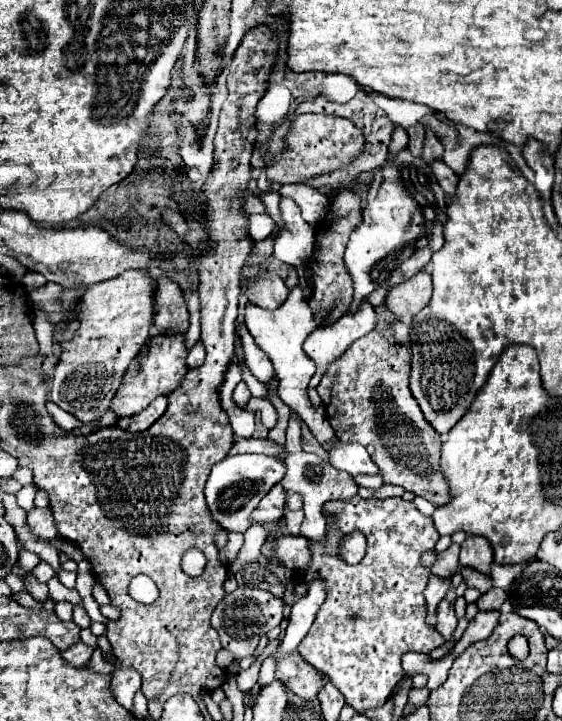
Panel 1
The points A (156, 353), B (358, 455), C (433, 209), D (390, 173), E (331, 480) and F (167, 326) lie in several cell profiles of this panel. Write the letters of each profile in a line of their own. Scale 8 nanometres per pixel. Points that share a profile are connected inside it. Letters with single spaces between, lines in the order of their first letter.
A
B
C D
E
F

